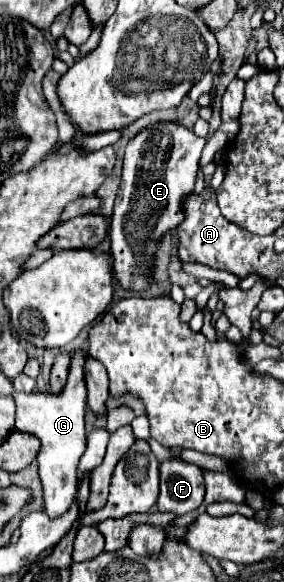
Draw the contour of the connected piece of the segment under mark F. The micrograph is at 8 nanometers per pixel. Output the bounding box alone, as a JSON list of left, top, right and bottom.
[158,460,204,516]

